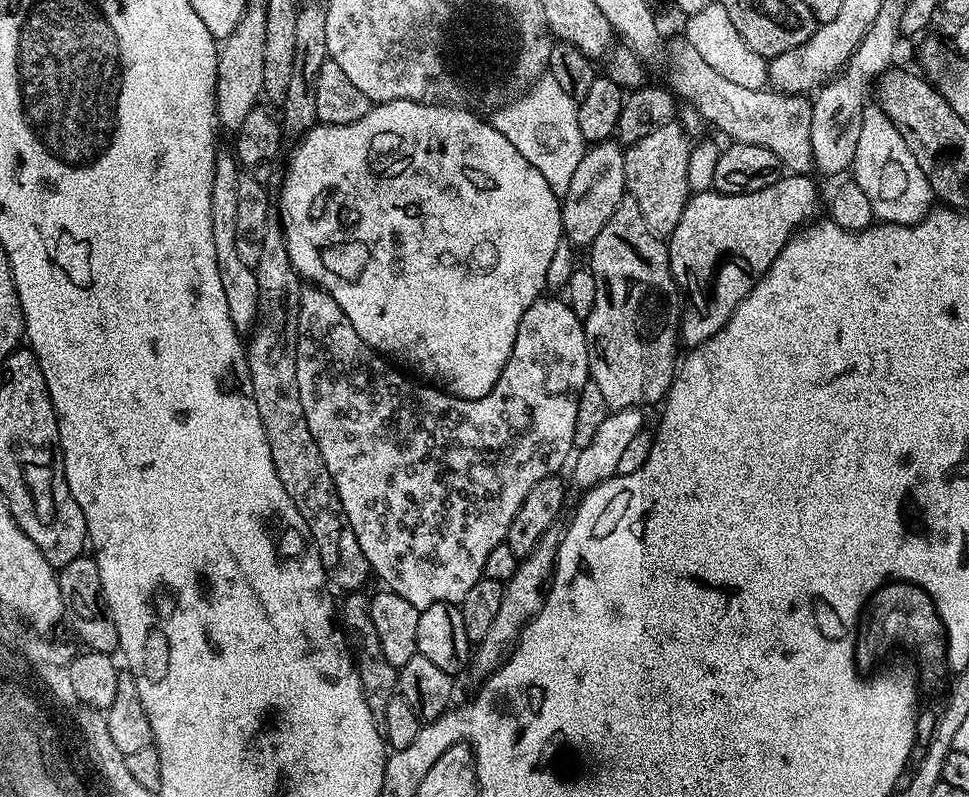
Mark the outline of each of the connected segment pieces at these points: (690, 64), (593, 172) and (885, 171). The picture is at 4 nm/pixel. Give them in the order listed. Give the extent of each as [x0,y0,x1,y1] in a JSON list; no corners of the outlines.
[[668,42,813,174],[560,138,626,246],[850,106,934,224]]

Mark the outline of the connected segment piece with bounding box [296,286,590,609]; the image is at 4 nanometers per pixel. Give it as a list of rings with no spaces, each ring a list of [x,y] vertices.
[[[308,286],[300,293],[300,313],[298,314],[298,330],[296,331],[296,361],[298,362],[298,374],[296,381],[298,382],[298,394],[302,398],[302,410],[306,414],[306,426],[310,426],[310,434],[314,434],[314,442],[318,446],[318,450],[322,450],[322,462],[326,462],[326,470],[330,470],[330,478],[334,478],[334,486],[338,490],[338,498],[342,502],[342,510],[346,514],[346,518],[350,522],[350,526],[354,530],[354,534],[358,538],[358,546],[362,546],[362,554],[366,554],[366,562],[369,569],[381,580],[383,587],[390,592],[396,592],[402,598],[406,598],[406,602],[410,602],[415,608],[429,608],[435,604],[454,604],[459,605],[460,601],[466,598],[466,594],[470,594],[470,586],[474,586],[484,575],[483,567],[486,564],[486,558],[490,555],[490,550],[493,550],[499,544],[505,543],[508,539],[508,531],[510,530],[510,522],[514,518],[514,514],[518,514],[518,506],[522,506],[522,498],[526,498],[526,494],[530,494],[530,489],[534,487],[534,482],[538,482],[542,478],[559,473],[560,467],[564,463],[569,463],[570,457],[573,455],[574,449],[574,418],[578,418],[578,398],[585,384],[589,383],[588,375],[588,343],[584,337],[584,326],[581,317],[574,314],[574,310],[563,299],[547,300],[541,298],[531,304],[526,310],[526,314],[522,314],[520,325],[518,326],[518,334],[514,338],[514,350],[510,354],[510,358],[506,362],[506,366],[502,370],[502,374],[498,378],[496,385],[490,390],[490,394],[486,394],[477,400],[464,400],[461,396],[453,396],[436,386],[429,386],[427,383],[415,384],[412,380],[407,380],[400,372],[395,372],[391,368],[389,361],[383,355],[372,351],[366,342],[362,342],[362,338],[358,338],[358,330],[354,330],[352,323],[346,318],[346,314],[342,314],[342,310],[329,292],[315,286]]]

